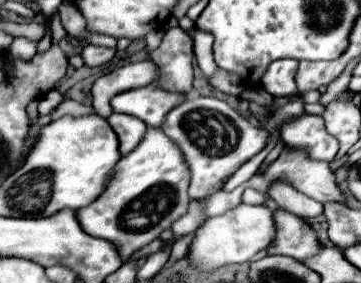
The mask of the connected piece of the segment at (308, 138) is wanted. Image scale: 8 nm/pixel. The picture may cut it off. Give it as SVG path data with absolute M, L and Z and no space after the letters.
M303 113L295 117L283 125L281 139L293 149L307 149L317 161L333 161L339 149L339 141L327 133L321 115Z

